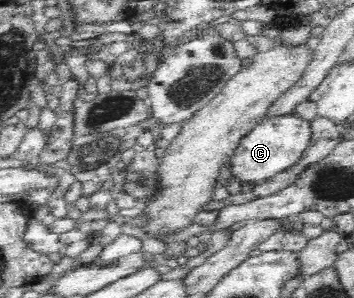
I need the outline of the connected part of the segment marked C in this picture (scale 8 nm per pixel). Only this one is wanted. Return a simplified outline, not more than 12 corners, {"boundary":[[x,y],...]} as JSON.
{"boundary":[[298,114],[264,118],[230,171],[260,184],[296,164],[312,138]]}

